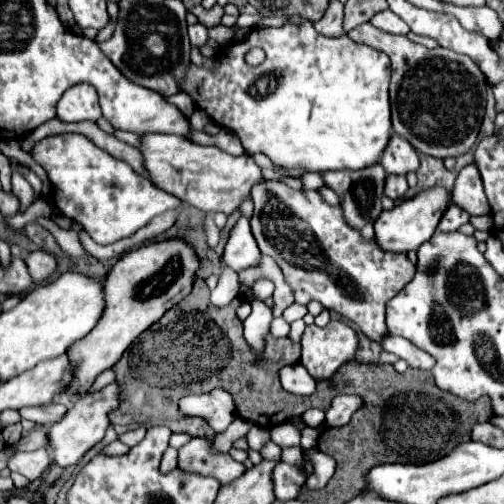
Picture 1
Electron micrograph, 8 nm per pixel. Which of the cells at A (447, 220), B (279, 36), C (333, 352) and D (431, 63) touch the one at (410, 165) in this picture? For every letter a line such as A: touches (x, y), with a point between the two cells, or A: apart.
A: apart
B: touches (386, 147)
C: apart
D: touches (407, 141)

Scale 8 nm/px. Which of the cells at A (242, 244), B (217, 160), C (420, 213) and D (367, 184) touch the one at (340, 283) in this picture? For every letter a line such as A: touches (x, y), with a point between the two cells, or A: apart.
A: touches (254, 237)
B: touches (254, 185)
C: touches (387, 250)
D: touches (345, 222)

